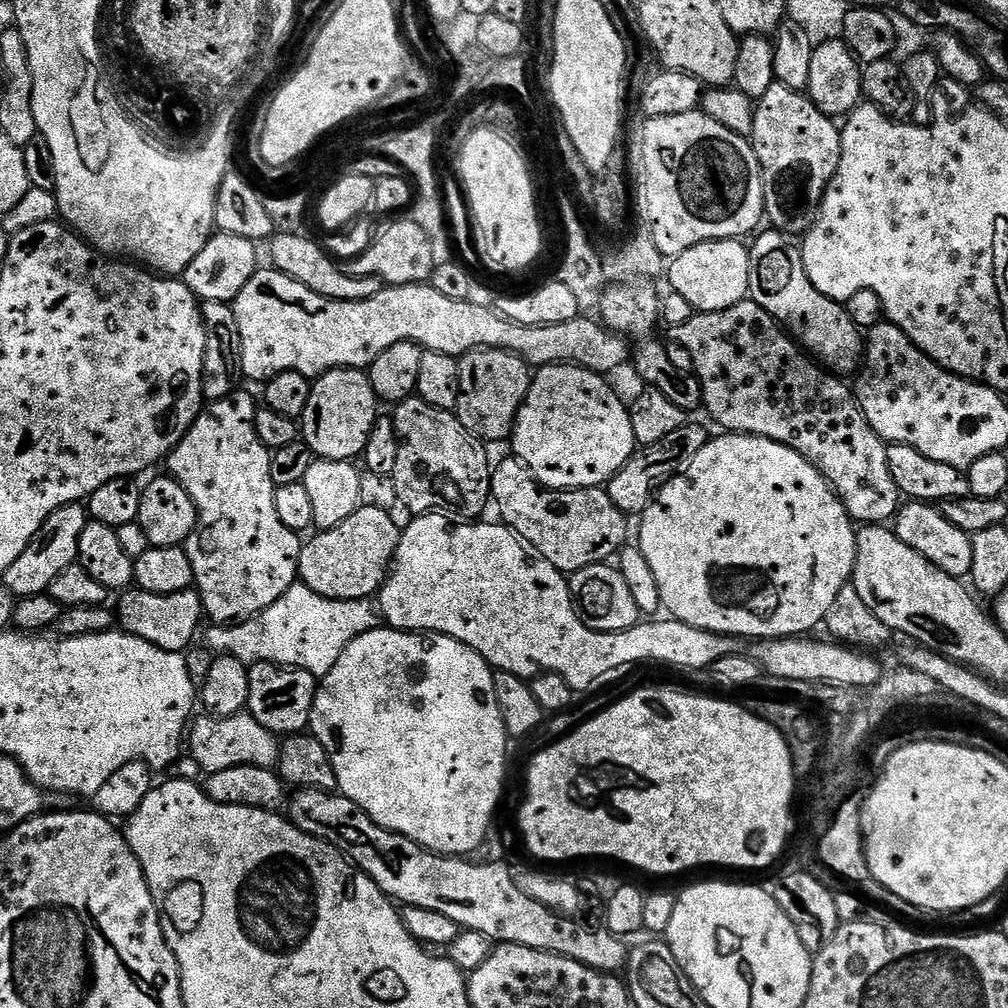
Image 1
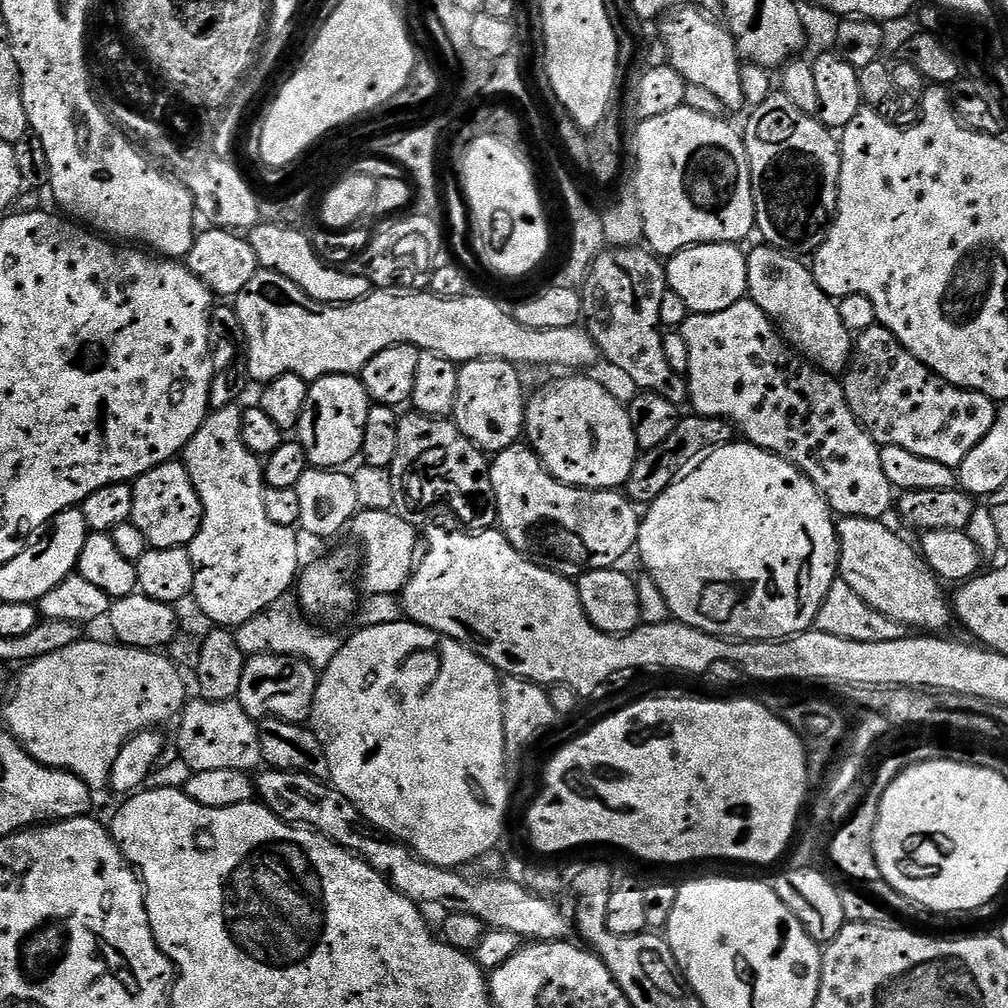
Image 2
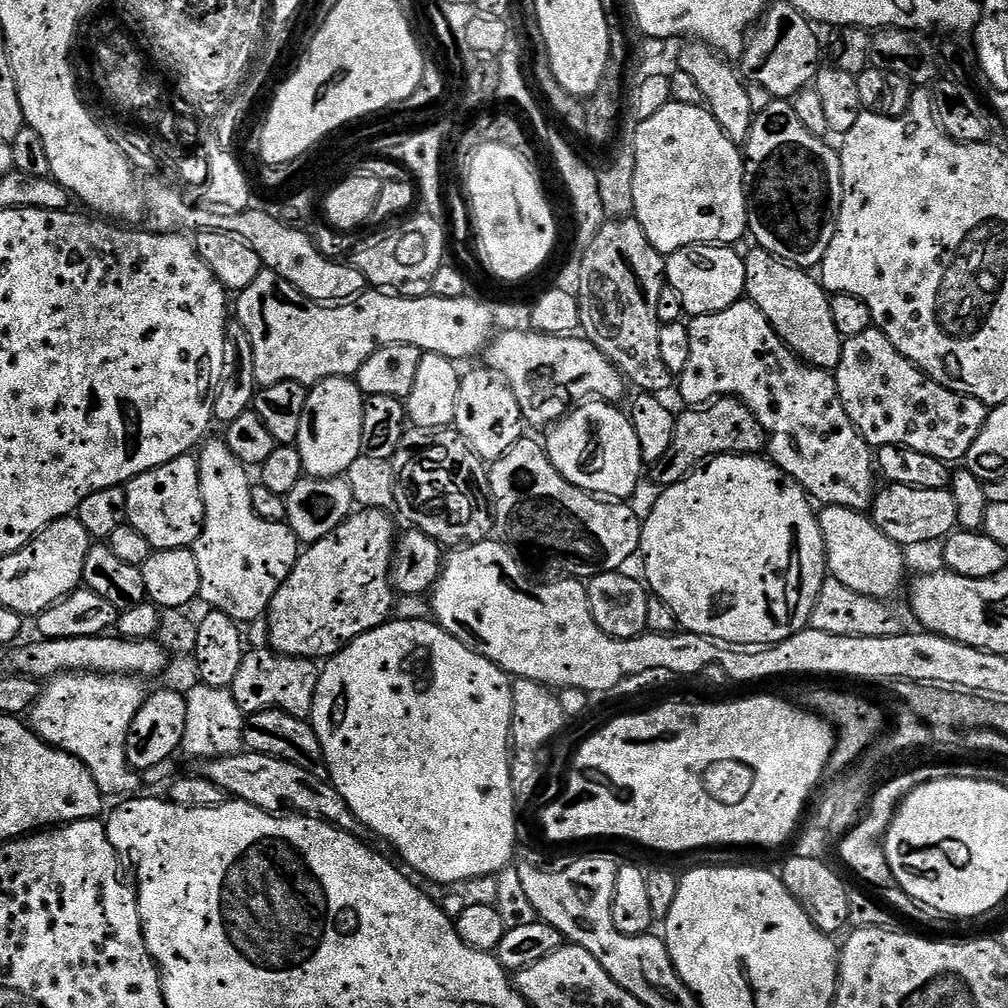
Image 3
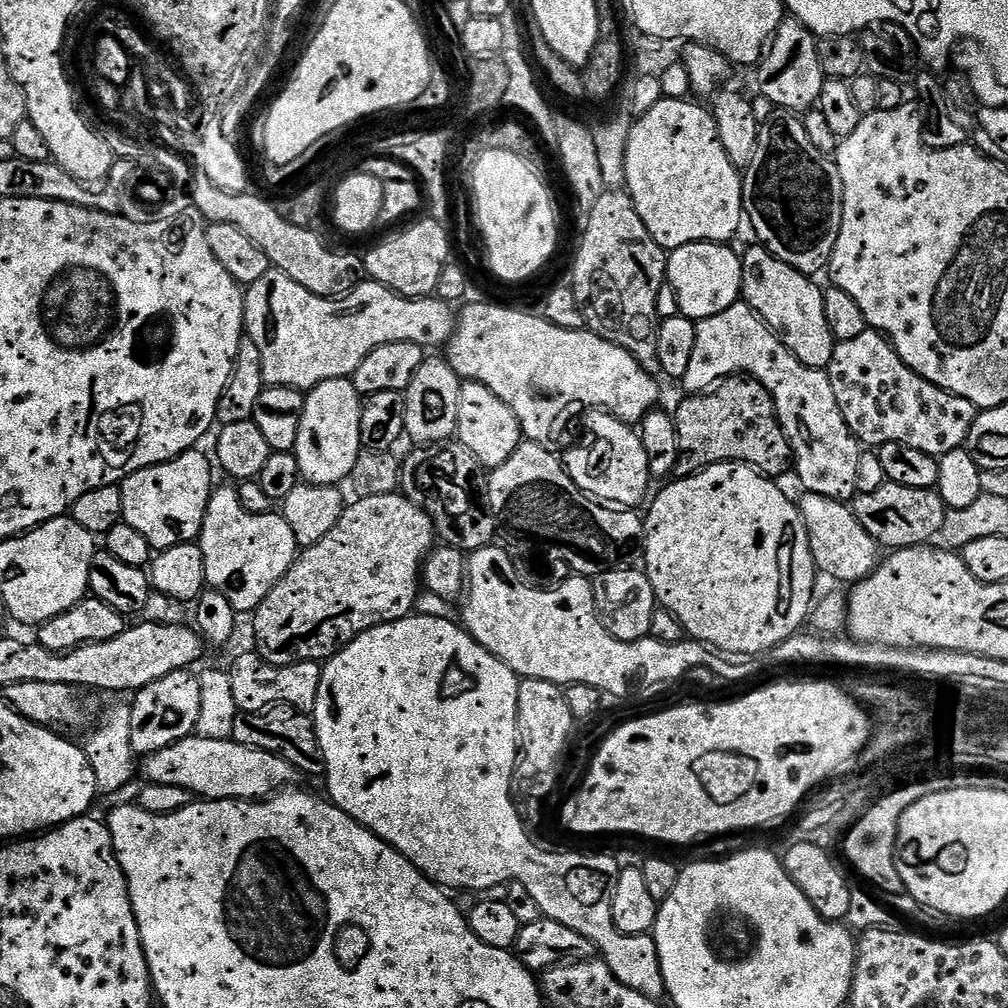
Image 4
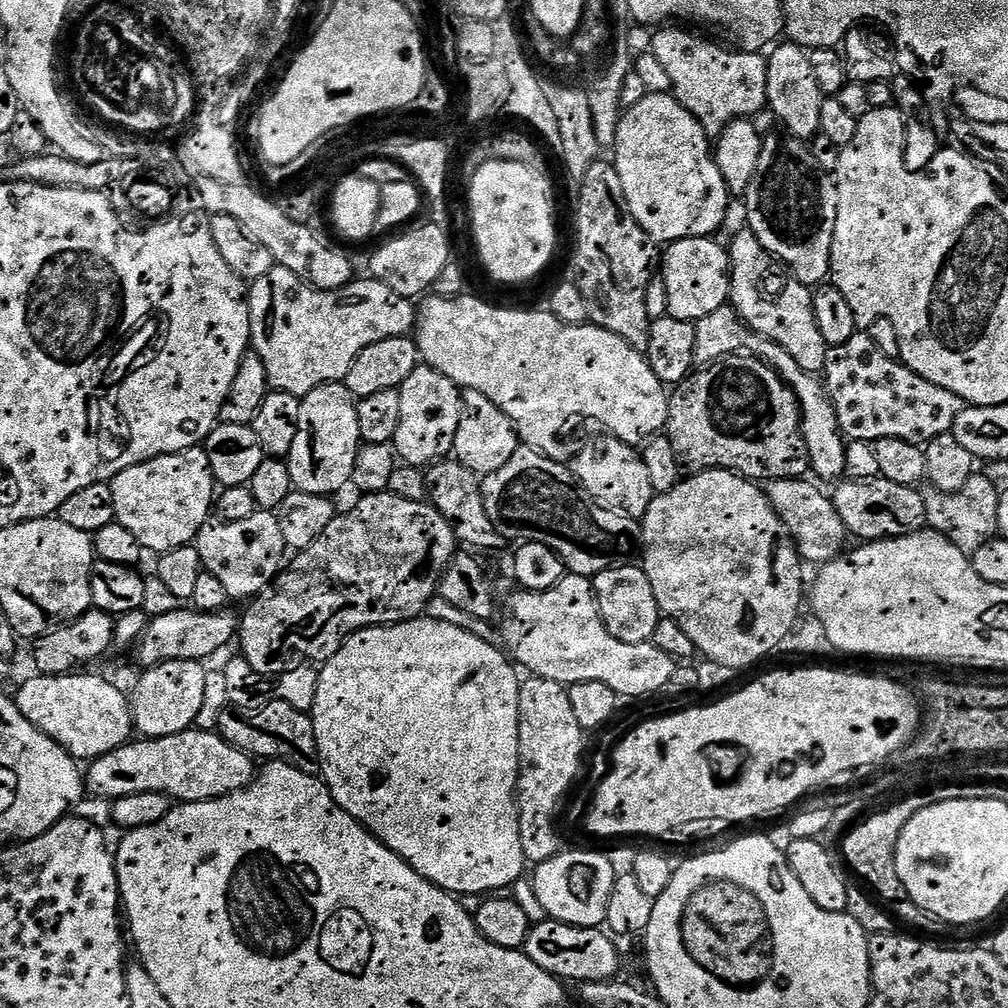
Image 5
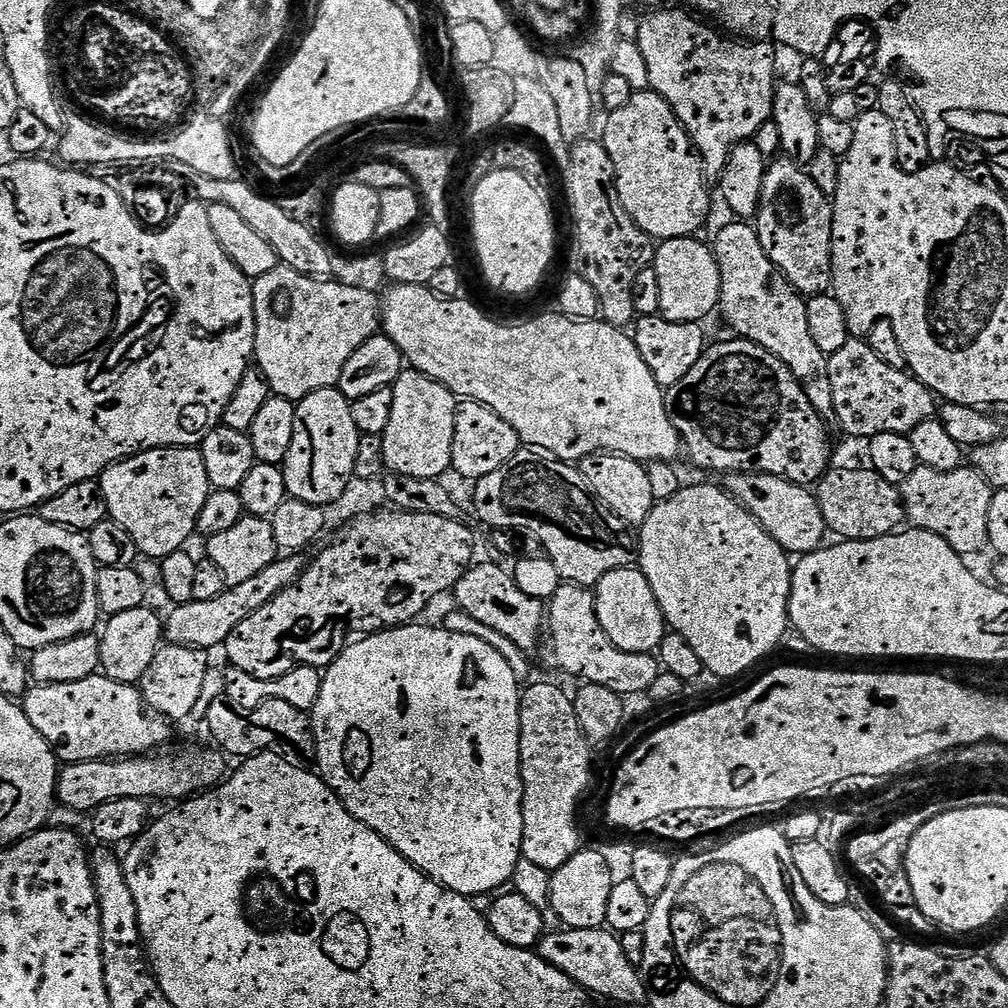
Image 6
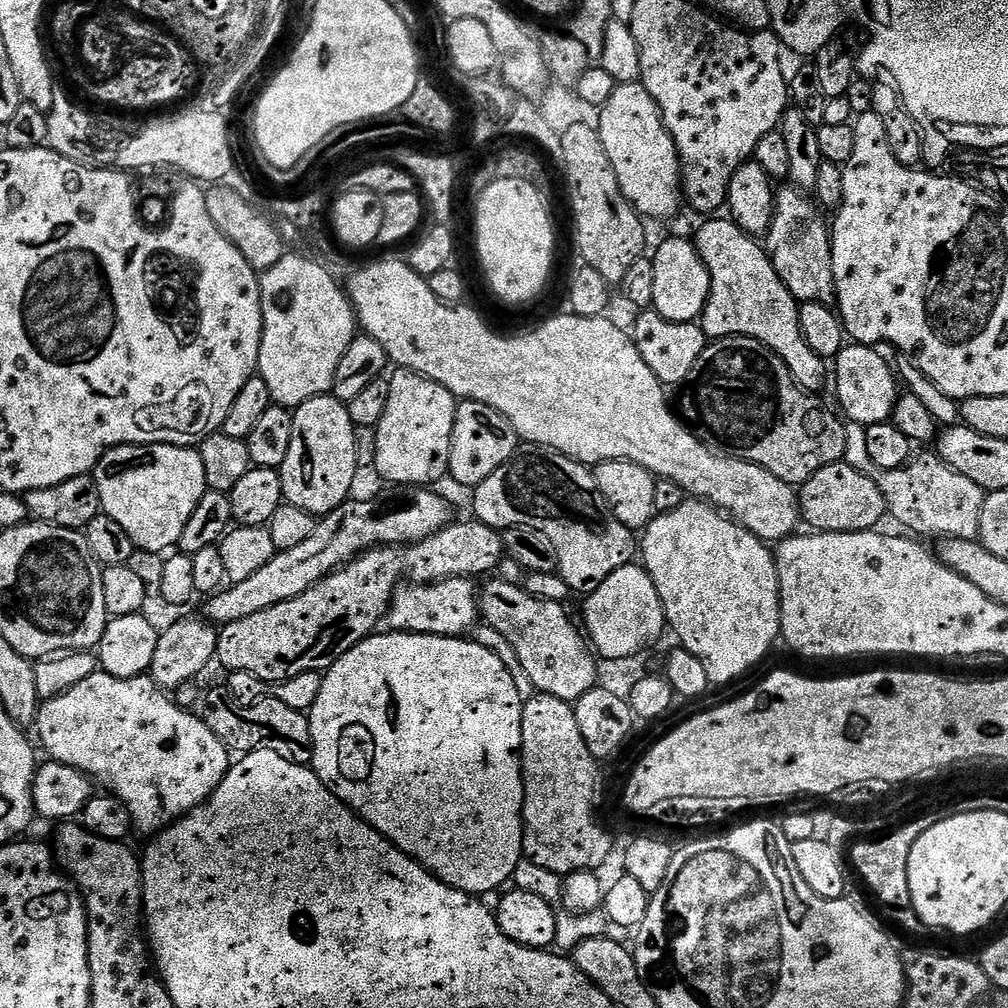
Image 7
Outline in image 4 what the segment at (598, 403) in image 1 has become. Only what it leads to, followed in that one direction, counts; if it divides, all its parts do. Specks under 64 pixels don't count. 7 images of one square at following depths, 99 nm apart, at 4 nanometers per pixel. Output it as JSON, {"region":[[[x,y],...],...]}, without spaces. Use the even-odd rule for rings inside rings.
{"region":[[[592,410],[585,416],[588,417],[584,420],[584,428],[588,433],[581,438],[580,444],[562,456],[570,478],[583,492],[605,505],[619,506],[624,510],[639,509],[639,504],[643,505],[650,496],[646,450],[639,431],[603,410]]]}

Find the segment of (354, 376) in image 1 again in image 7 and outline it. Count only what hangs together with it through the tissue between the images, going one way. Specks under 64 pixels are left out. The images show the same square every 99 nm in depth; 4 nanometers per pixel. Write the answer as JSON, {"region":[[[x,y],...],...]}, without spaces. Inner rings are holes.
{"region":[[[329,394],[310,398],[292,412],[294,435],[290,438],[290,451],[286,462],[279,468],[284,500],[309,512],[311,516],[325,516],[351,494],[356,464],[356,425],[353,424],[348,405]]]}

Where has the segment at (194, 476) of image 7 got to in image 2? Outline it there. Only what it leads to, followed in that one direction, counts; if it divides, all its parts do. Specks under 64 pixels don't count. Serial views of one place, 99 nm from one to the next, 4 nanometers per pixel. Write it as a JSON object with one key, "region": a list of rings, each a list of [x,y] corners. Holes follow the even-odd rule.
{"region":[[[183,463],[159,464],[154,470],[142,474],[132,484],[132,493],[134,510],[130,523],[146,534],[151,547],[183,548],[191,544],[204,520],[204,507]]]}

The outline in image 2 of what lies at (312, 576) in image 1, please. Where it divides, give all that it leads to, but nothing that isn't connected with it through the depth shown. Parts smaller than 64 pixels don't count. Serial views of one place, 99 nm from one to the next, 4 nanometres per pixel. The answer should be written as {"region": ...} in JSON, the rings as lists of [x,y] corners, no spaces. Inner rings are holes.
{"region":[[[361,511],[355,517],[354,529],[360,539],[362,549],[362,588],[368,596],[403,593],[409,578],[416,571],[418,549],[422,544],[422,536],[417,525],[412,524],[395,511],[369,512]],[[420,544],[420,545],[419,545]],[[364,547],[364,548],[363,548]],[[416,547],[417,552],[416,552]],[[365,588],[365,589],[364,589]]]}

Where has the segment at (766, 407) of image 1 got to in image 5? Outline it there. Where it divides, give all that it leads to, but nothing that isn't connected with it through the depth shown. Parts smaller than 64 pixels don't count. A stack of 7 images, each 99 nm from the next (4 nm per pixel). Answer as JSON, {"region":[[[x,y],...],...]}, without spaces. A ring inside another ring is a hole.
{"region":[[[731,306],[714,310],[714,314],[706,314],[706,318],[695,321],[696,337],[694,338],[695,363],[700,366],[713,364],[715,360],[723,360],[725,356],[747,354],[766,361],[778,375],[796,391],[800,403],[800,429],[806,442],[808,462],[813,473],[817,472],[824,480],[836,482],[845,475],[844,467],[848,464],[848,456],[844,453],[846,437],[838,426],[838,418],[834,414],[834,406],[828,397],[819,375],[802,370],[782,346],[778,346],[765,336],[759,336],[753,328],[749,328],[744,320]]]}

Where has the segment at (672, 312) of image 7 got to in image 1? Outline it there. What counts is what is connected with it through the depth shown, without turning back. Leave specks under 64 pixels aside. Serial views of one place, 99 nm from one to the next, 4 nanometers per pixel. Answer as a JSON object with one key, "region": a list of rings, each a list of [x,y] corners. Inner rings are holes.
{"region":[[[739,239],[711,240],[694,246],[667,265],[667,287],[673,292],[682,294],[686,302],[697,313],[721,312],[735,304],[741,304],[748,296],[748,248]]]}

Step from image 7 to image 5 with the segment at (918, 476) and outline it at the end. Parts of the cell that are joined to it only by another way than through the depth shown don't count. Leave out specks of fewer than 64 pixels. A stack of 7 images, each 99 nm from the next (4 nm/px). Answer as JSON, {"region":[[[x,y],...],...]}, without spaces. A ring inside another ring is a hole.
{"region":[[[974,474],[968,479],[966,486],[957,492],[943,492],[933,487],[929,487],[927,491],[923,493],[927,527],[954,542],[958,550],[969,554],[977,552],[982,545],[997,535],[996,523],[1001,489],[996,488],[994,481],[987,480],[980,474]]]}

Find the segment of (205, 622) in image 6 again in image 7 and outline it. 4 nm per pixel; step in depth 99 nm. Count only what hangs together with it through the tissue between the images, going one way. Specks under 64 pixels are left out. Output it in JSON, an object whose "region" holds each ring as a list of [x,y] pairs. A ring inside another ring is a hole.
{"region":[[[388,486],[369,501],[349,499],[333,512],[319,517],[314,526],[314,534],[310,534],[310,538],[306,538],[299,546],[277,552],[274,558],[270,558],[270,562],[266,562],[266,566],[262,566],[262,570],[258,570],[258,574],[245,578],[243,582],[228,584],[223,590],[207,597],[205,604],[208,605],[205,606],[203,615],[216,626],[238,622],[238,618],[250,618],[250,614],[258,614],[258,610],[270,610],[270,606],[278,606],[278,602],[286,602],[290,598],[298,598],[298,594],[306,594],[310,586],[314,586],[319,580],[325,580],[331,572],[344,567],[369,548],[407,546],[430,538],[454,520],[447,498],[432,491],[436,490],[428,486]]]}

